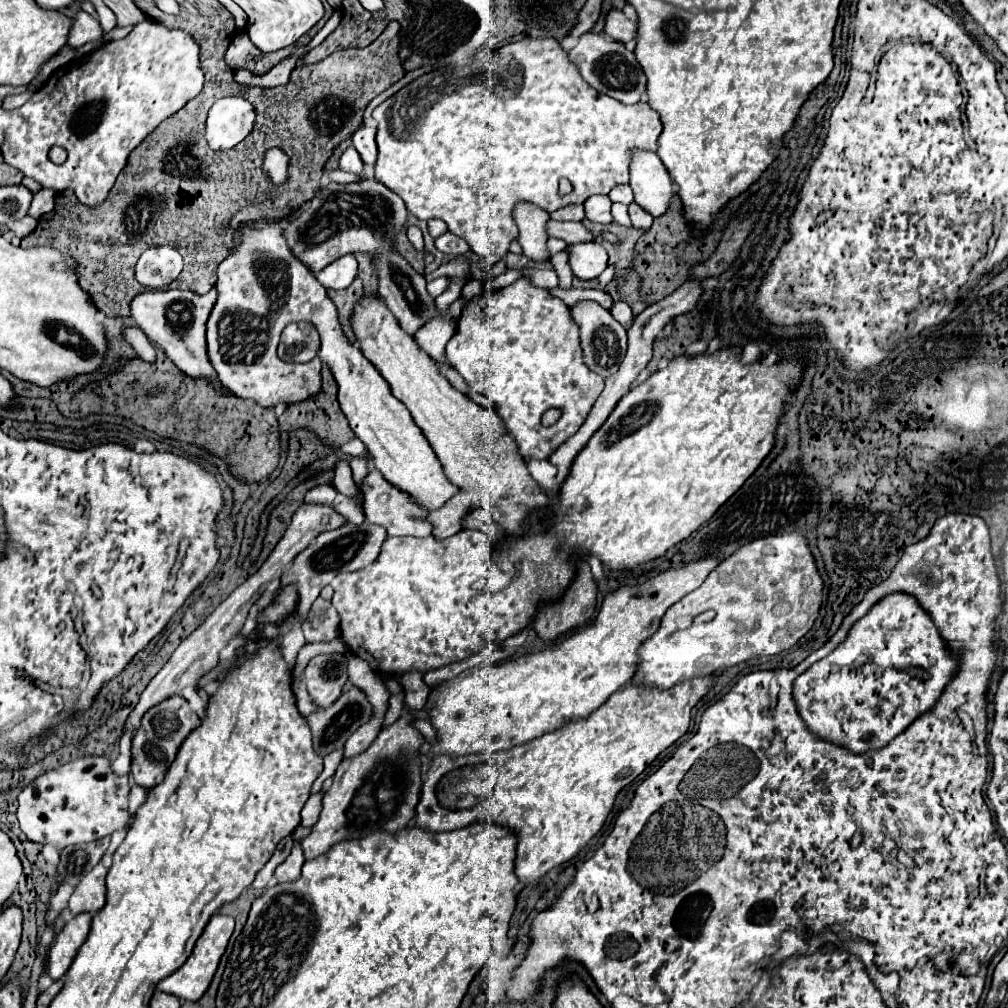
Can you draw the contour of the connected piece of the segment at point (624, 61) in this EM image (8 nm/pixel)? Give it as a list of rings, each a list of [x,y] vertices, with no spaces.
[[[587,32],[587,36],[581,36],[579,44],[569,52],[569,60],[579,66],[585,82],[593,86],[597,92],[607,94],[619,100],[621,104],[637,104],[643,100],[643,94],[647,90],[647,78],[639,62],[635,60],[635,54],[629,52],[623,44],[611,40],[609,36]]]

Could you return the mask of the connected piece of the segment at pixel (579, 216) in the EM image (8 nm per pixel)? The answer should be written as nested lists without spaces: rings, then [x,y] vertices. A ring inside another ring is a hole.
[[[583,204],[569,205],[567,208],[561,208],[559,212],[551,214],[553,220],[573,220],[581,222],[583,220]]]

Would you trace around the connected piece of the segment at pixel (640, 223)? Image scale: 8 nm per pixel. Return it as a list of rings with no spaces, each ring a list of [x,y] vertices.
[[[635,202],[629,206],[629,218],[635,228],[645,228],[645,230],[651,228],[651,222],[653,222],[653,218],[647,216],[647,212],[643,212],[643,208],[639,208]]]

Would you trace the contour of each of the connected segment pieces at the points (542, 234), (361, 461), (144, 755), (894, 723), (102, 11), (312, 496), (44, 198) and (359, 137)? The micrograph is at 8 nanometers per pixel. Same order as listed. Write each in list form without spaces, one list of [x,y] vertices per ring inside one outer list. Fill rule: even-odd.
[[[519,204],[515,208],[515,222],[519,224],[519,244],[523,246],[525,256],[535,262],[545,262],[551,258],[547,250],[547,222],[549,214],[533,204]]]
[[[357,456],[357,458],[351,458],[349,464],[351,464],[351,470],[353,470],[353,480],[355,480],[355,484],[359,484],[361,478],[367,476],[367,472],[369,472],[367,458],[365,456]]]
[[[171,696],[167,700],[163,700],[163,704],[155,704],[153,708],[149,708],[143,714],[141,726],[133,736],[131,742],[131,776],[135,780],[135,784],[143,786],[143,788],[153,788],[155,784],[159,784],[171,764],[171,760],[175,760],[175,754],[181,746],[181,742],[185,740],[185,736],[199,726],[199,716],[189,708],[187,700],[181,696]]]
[[[891,594],[875,604],[867,616],[863,616],[849,632],[847,640],[835,648],[827,658],[813,664],[795,680],[793,696],[799,706],[799,714],[811,732],[823,740],[841,744],[851,752],[867,752],[873,748],[883,748],[889,740],[901,734],[917,716],[927,712],[939,694],[946,687],[946,682],[953,676],[957,658],[951,654],[933,620],[919,608],[913,596]]]
[[[105,4],[97,6],[95,10],[97,10],[97,14],[99,14],[99,24],[101,24],[103,34],[107,34],[109,30],[113,30],[113,28],[117,26],[117,22],[115,22],[115,14],[113,14]]]
[[[321,484],[315,486],[313,490],[309,490],[305,494],[305,502],[325,502],[325,504],[332,504],[337,496],[337,490],[331,484]]]
[[[43,188],[33,196],[33,202],[31,202],[31,208],[29,208],[29,216],[39,220],[41,216],[49,214],[51,208],[55,208],[55,192]]]
[[[361,126],[355,134],[353,134],[353,146],[359,152],[363,164],[367,166],[375,166],[377,160],[377,144],[375,144],[375,126]]]

